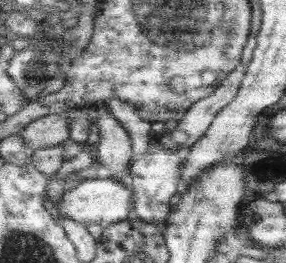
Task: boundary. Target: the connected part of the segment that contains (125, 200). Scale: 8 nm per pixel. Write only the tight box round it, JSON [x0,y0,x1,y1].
[57,179,131,229]

